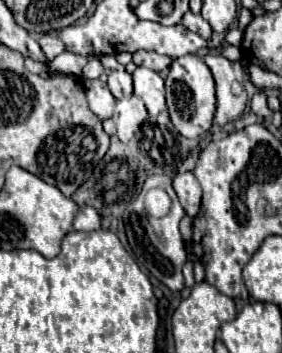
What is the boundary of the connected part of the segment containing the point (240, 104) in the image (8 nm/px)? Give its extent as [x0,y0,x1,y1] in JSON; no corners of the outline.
[203,55,249,127]

